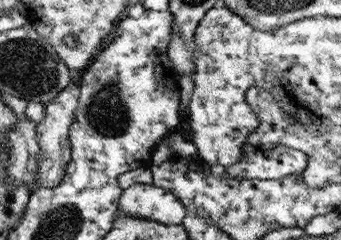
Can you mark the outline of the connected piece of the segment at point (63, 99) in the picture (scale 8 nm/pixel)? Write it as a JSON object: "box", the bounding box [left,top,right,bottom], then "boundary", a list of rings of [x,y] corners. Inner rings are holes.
{"box":[38,85,82,188],"boundary":[[[73,85],[67,88],[54,101],[47,103],[47,118],[38,124],[39,143],[43,143],[43,156],[38,172],[38,186],[57,188],[62,184],[74,160],[73,126],[79,122],[79,106],[82,105],[82,86]]]}

